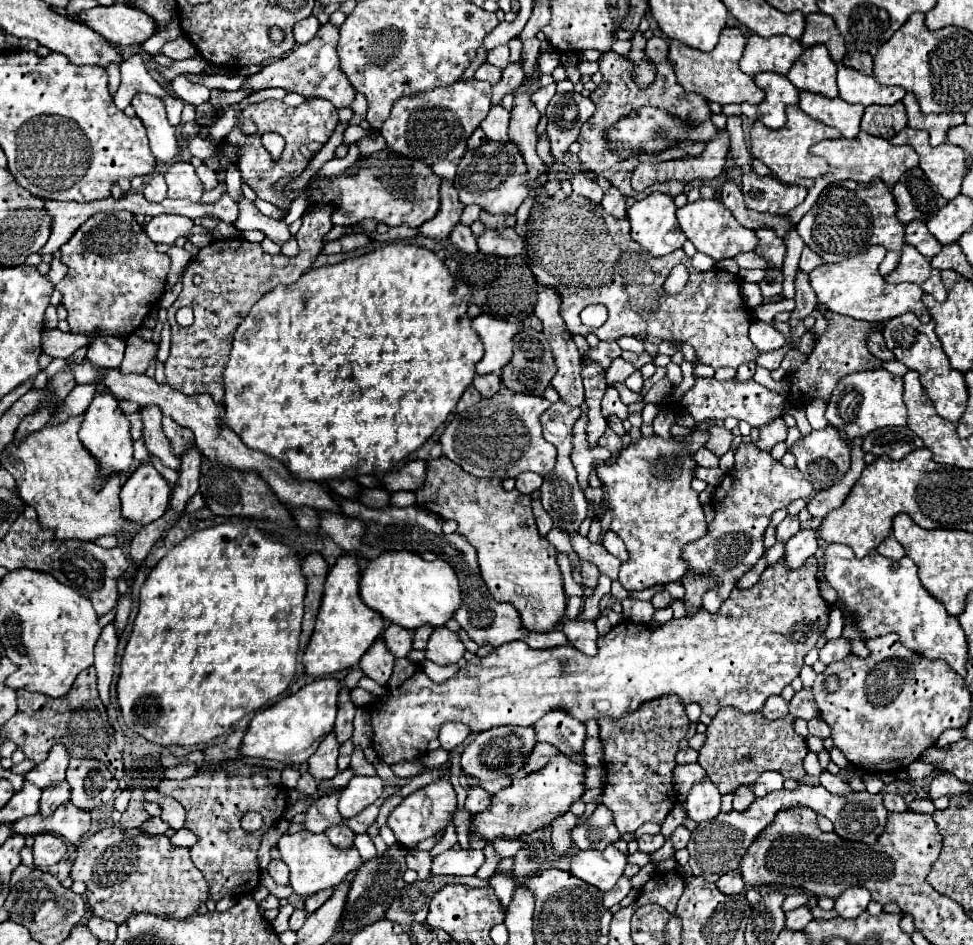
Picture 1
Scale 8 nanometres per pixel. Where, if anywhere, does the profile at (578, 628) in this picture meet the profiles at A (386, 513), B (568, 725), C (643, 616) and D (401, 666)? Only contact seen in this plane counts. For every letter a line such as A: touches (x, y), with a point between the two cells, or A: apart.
A: touches (564, 634)
B: apart
C: apart
D: touches (584, 653)

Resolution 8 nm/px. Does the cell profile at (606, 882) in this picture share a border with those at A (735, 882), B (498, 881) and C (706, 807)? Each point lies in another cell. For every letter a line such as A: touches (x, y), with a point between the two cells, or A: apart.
A: apart
B: apart
C: apart

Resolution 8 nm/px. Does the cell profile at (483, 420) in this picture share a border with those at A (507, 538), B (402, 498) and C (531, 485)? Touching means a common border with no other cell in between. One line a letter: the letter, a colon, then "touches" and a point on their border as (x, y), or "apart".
A: touches (468, 471)
B: apart
C: touches (532, 472)

